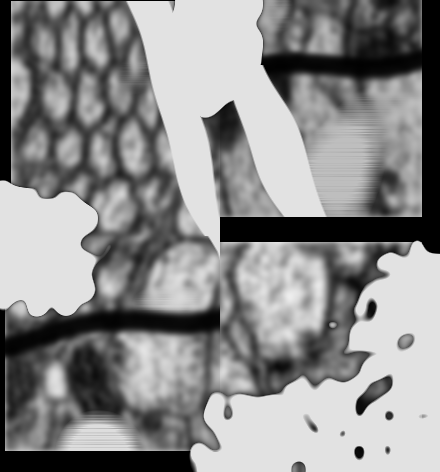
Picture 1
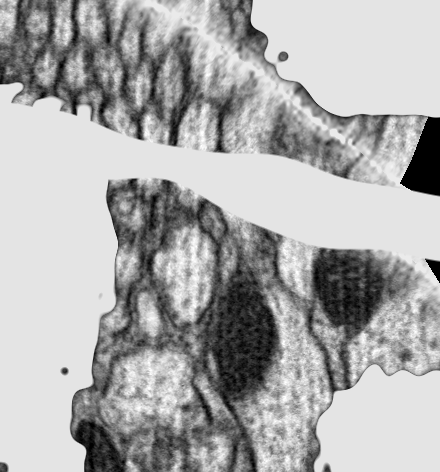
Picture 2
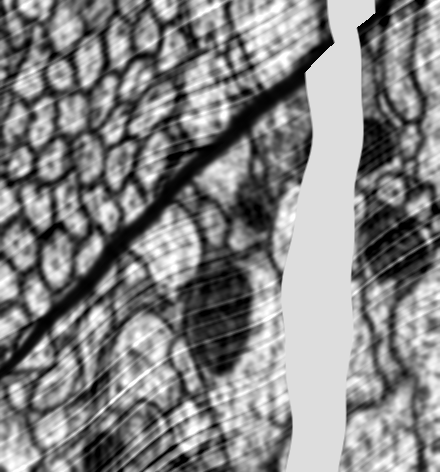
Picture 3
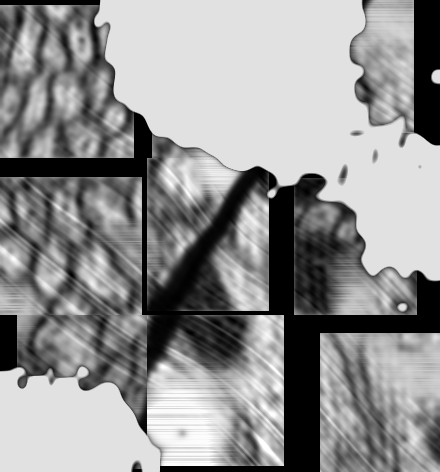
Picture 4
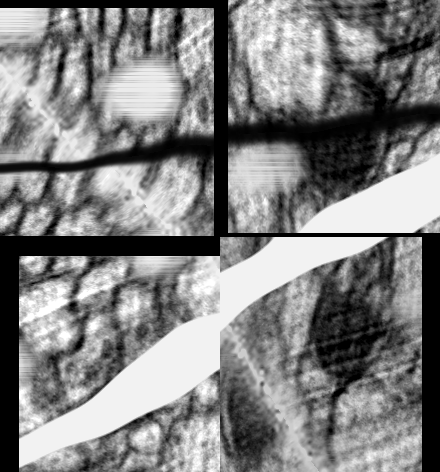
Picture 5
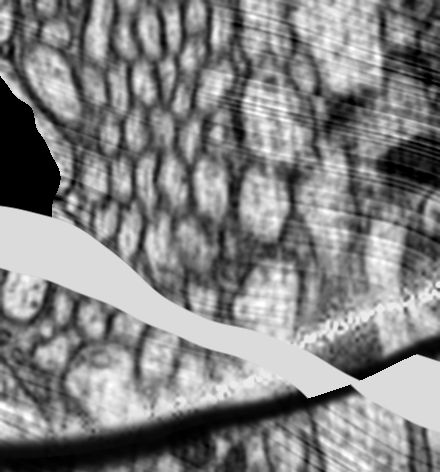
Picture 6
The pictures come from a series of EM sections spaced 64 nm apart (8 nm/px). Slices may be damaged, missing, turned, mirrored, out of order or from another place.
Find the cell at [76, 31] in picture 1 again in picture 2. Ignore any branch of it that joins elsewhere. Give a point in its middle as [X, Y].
[63, 33]

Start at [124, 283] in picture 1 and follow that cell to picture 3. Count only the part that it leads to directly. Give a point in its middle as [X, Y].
[90, 335]

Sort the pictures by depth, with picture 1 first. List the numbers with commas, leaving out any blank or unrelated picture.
1, 5, 6, 2, 4, 3

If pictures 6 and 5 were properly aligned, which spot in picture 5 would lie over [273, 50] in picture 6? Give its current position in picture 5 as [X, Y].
[206, 65]

